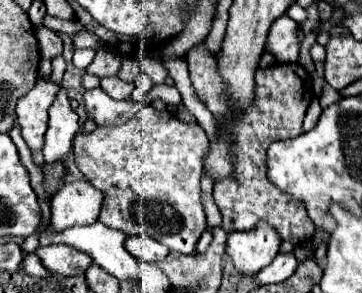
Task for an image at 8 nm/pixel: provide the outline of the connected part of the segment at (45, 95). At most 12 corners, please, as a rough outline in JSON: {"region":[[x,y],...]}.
{"region":[[41,58],[40,85],[16,105],[22,137],[32,151],[44,145],[48,109],[60,83]]}

